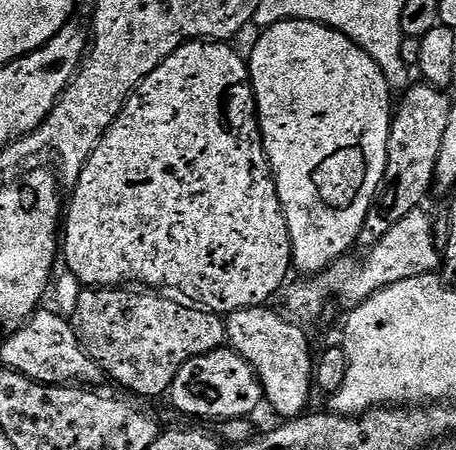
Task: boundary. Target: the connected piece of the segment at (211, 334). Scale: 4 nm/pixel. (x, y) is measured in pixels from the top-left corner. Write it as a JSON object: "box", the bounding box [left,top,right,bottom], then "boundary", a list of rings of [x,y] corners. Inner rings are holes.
{"box":[71,287,226,397],"boundary":[[[121,287],[81,289],[71,322],[85,352],[121,386],[118,388],[137,397],[164,396],[187,361],[226,346],[225,319],[197,305],[164,299],[161,293],[140,295],[137,291]]]}

